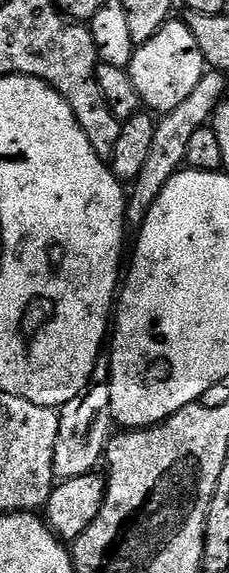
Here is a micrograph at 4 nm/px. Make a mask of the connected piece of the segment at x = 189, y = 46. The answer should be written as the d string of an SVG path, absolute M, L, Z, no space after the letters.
M170 21L159 29L159 33L155 33L155 37L151 37L151 41L134 50L127 70L131 85L135 85L135 93L139 93L142 104L150 112L163 116L177 108L194 91L207 68L191 29L187 29L183 21Z

